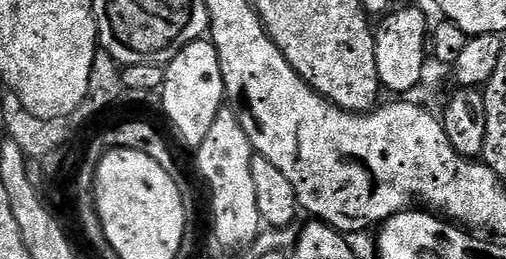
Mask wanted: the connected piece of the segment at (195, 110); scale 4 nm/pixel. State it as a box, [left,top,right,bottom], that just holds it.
[158,37,226,149]

